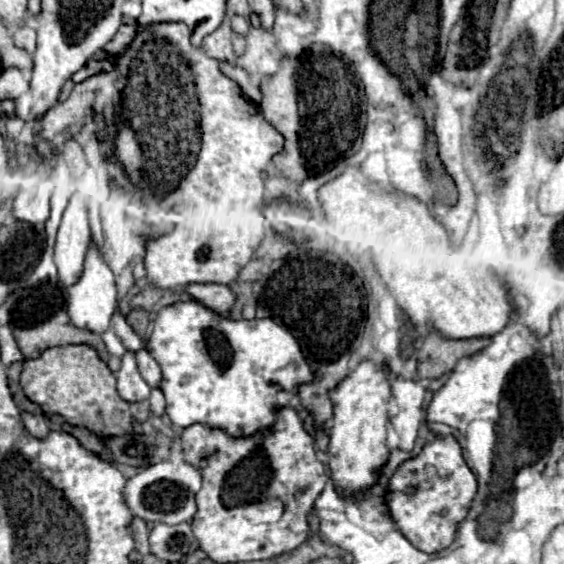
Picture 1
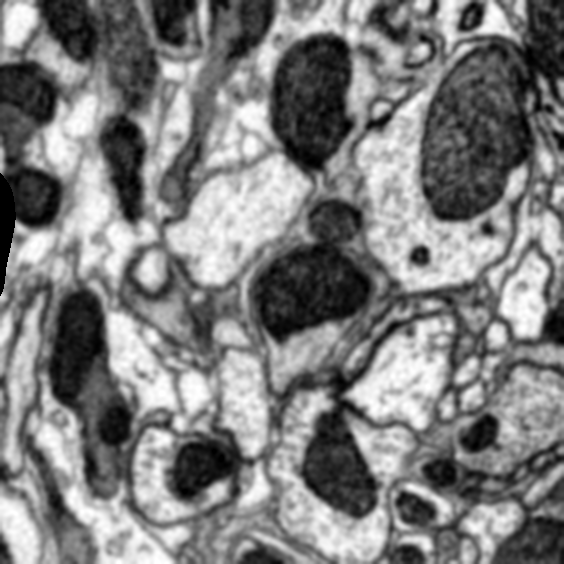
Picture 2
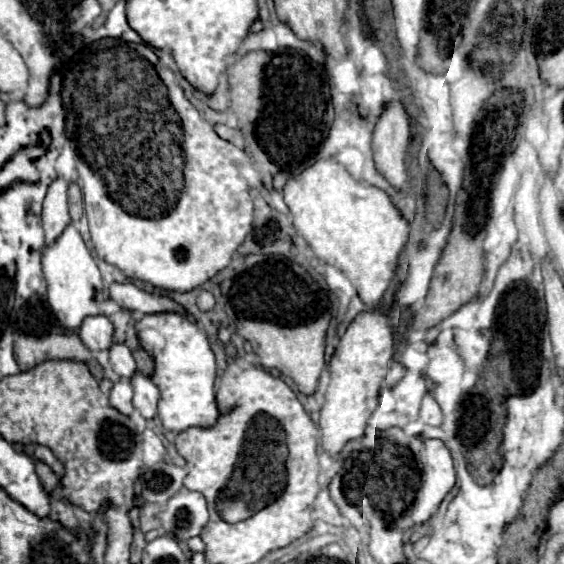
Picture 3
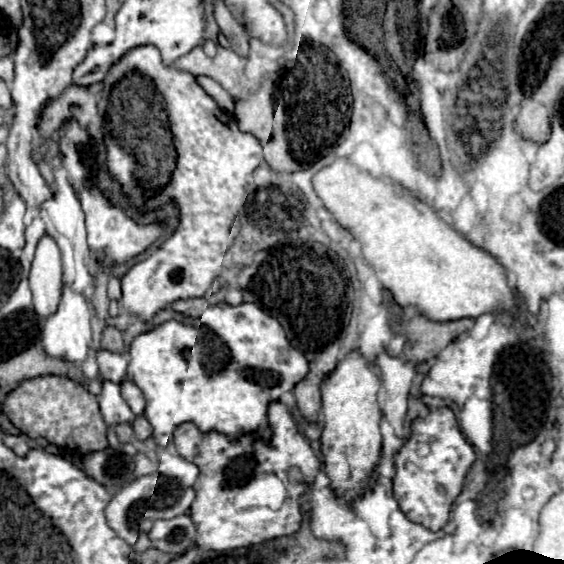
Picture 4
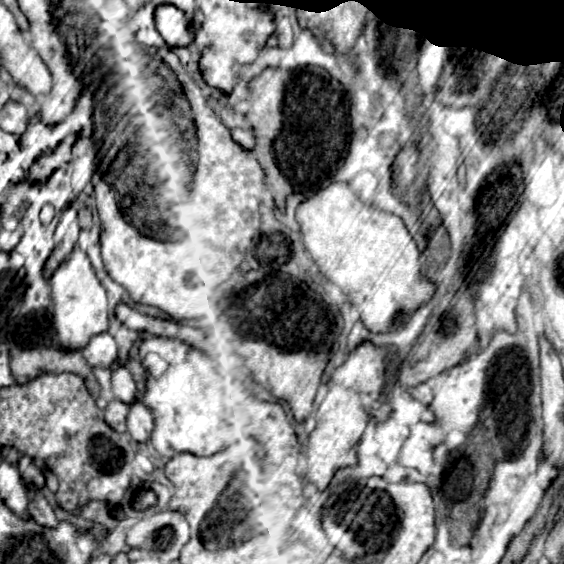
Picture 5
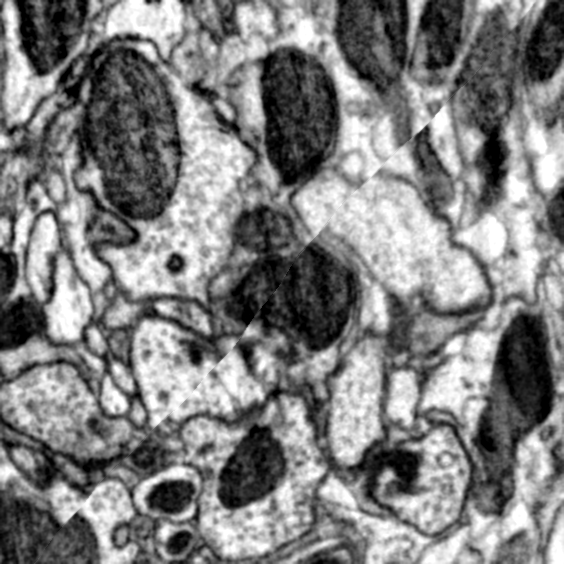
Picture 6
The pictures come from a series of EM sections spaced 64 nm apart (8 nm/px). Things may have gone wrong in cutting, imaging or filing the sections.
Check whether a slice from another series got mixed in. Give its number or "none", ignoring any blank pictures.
none

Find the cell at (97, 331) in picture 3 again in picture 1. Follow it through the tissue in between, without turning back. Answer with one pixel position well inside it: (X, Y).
(131, 340)

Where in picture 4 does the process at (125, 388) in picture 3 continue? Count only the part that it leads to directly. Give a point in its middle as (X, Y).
(115, 411)

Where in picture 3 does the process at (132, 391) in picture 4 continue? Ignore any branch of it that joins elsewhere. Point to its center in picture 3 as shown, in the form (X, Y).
(121, 356)

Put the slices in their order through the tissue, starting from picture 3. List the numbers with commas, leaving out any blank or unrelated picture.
3, 5, 2, 6, 1, 4

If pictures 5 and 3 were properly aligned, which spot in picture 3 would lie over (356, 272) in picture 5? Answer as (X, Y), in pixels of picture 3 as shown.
(353, 250)

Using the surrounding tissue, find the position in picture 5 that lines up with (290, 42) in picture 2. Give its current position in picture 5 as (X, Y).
(345, 78)

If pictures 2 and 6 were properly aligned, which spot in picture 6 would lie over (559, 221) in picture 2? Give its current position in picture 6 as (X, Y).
(39, 216)

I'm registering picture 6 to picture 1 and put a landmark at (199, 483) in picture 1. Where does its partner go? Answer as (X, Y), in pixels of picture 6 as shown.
(199, 480)

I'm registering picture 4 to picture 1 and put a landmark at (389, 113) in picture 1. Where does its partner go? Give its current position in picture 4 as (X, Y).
(373, 97)

